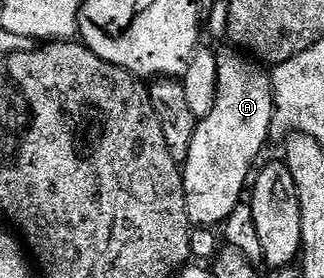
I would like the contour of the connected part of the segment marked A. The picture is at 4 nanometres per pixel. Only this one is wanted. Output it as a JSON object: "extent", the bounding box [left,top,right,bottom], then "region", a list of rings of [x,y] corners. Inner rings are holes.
{"extent":[183,48,273,227],"region":[[[228,48],[216,50],[219,79],[215,107],[211,107],[211,115],[198,120],[191,151],[183,162],[187,215],[197,227],[220,226],[235,211],[243,199],[241,192],[245,184],[246,189],[250,184],[261,148],[271,141],[273,79],[270,70],[242,50]]]}

